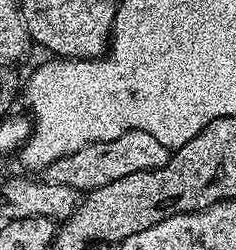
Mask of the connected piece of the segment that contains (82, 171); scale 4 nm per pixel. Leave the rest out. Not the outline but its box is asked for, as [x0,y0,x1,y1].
[45,128,172,194]

